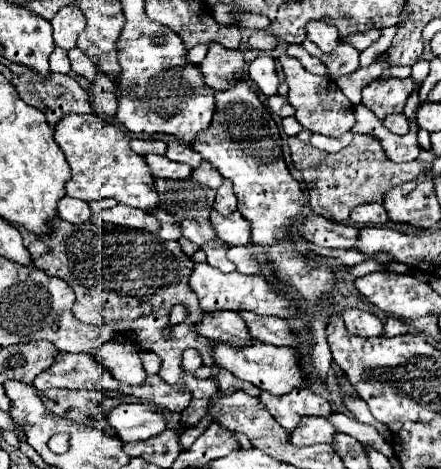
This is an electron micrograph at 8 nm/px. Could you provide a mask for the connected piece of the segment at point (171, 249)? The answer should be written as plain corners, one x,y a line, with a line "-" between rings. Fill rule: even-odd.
58,218
54,222
54,226
56,226
54,234
44,236
44,238
36,238
36,234
32,234
26,228
18,228
18,230
20,230
22,238
24,238
24,246
32,254
34,264
40,270
44,270
46,274
62,278
74,290
74,294
76,294
74,318
78,318
84,324
96,324
96,326
112,324
112,326
116,326
126,340
130,340
132,344
140,346
142,350
156,352
162,358
162,368
160,368
158,374
168,384
190,388
194,398
212,398
214,392
218,390
216,380
198,380
194,374
186,374
182,370
182,352
186,348
200,350
204,360
214,360
214,358
210,354
210,340
202,338
194,330
194,326
202,320
202,308
198,306
196,294
188,286
188,278
190,278
190,270
192,270
194,262
182,252
180,244
162,240
154,232
122,228
122,226
110,226
106,222
96,224
96,222
88,220
84,224
70,224
70,222
-
174,304
184,304
190,310
186,322
182,322
182,332
168,330
168,328
176,328
176,324
170,324
170,320
168,320
168,312
170,312
170,308

